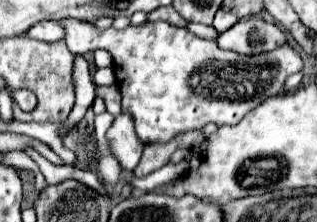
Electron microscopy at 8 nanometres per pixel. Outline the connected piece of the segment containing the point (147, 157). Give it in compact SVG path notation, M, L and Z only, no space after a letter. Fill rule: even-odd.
M195 129L195 131L187 131L187 133L179 133L175 135L171 141L167 143L153 143L153 145L145 145L143 157L135 169L137 177L149 175L155 169L163 167L169 163L169 157L173 155L173 151L179 149L179 145L199 145L203 141L203 131ZM195 135L195 137L193 137Z

